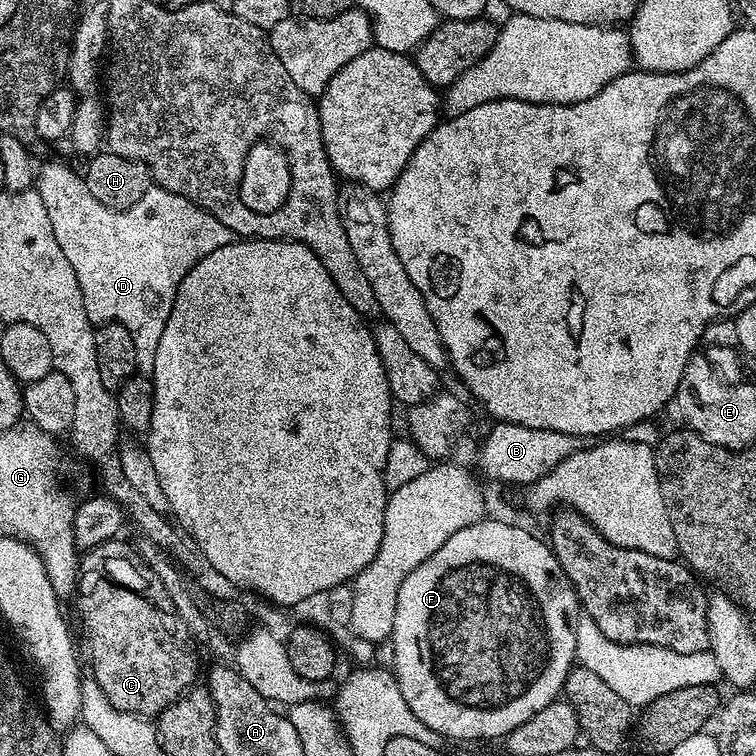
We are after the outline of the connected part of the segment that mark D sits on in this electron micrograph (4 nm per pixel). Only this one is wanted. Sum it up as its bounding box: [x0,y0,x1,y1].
[34,160,234,374]

